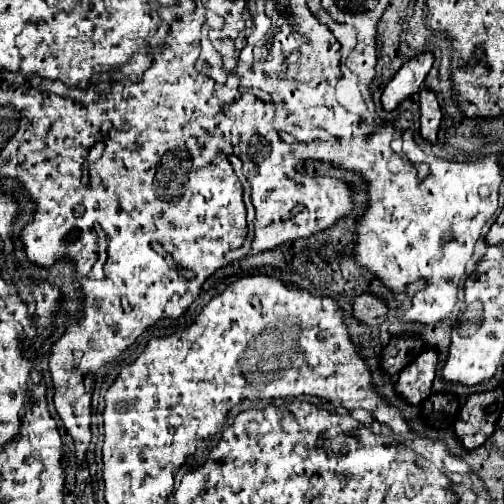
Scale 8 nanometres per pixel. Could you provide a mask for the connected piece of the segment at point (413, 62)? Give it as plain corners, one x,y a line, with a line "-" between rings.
420,53
412,59
408,59
398,69
398,73
392,77
392,81
386,85
386,89
382,93
382,107
386,111
392,111
402,99
420,91
428,71
432,69
432,63
434,63
432,53

